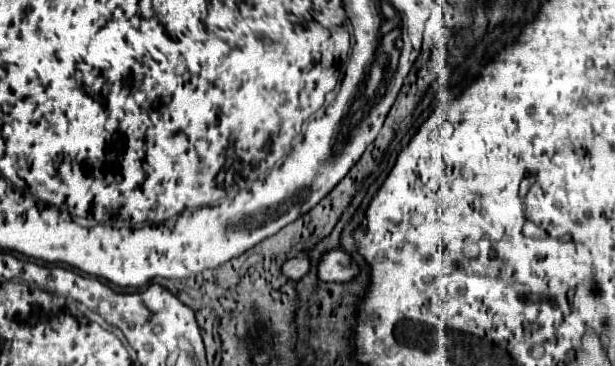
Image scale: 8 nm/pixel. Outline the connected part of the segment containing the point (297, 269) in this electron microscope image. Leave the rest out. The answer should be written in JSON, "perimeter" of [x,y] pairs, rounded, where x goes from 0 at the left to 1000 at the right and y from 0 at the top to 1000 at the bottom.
{"perimeter":[[[499,697],[476,702],[476,708],[470,708],[470,713],[463,713],[463,719],[457,724],[457,746],[460,746],[470,768],[486,768],[499,740],[502,740],[502,708],[499,708]]]}

